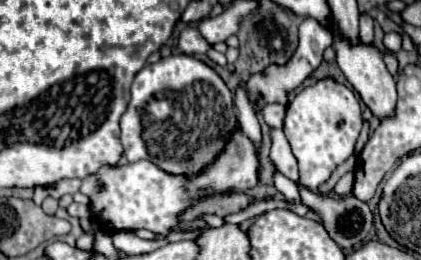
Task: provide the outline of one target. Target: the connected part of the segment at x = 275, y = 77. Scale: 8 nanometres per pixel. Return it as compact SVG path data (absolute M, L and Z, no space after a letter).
M305 18L299 26L299 46L295 54L291 56L291 62L287 66L267 66L263 74L251 74L247 80L247 94L253 98L255 108L261 110L265 104L287 104L287 94L293 92L297 86L301 86L323 62L323 52L333 44L333 34L329 28L321 26L315 18Z

